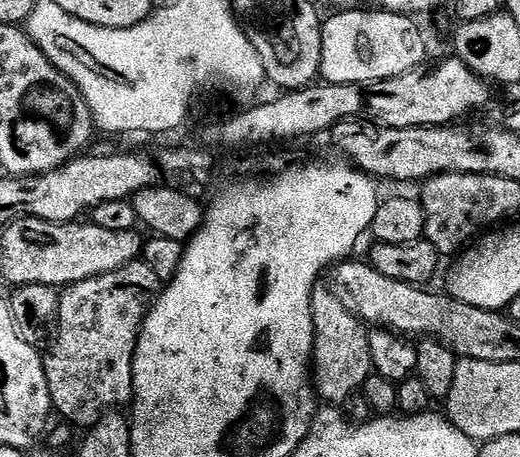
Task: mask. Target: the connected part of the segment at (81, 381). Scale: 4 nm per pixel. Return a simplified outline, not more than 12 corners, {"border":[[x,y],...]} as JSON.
{"border":[[135,261],[58,296],[48,393],[89,429],[134,397],[160,294]]}

